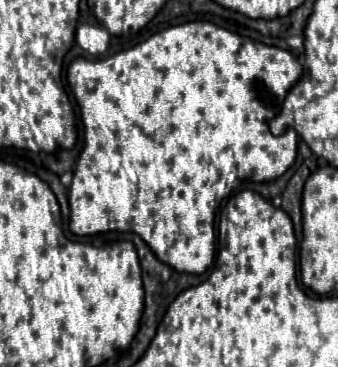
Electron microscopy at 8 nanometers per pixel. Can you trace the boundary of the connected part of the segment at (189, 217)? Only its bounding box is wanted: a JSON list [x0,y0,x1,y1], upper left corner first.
[67,21,303,273]

